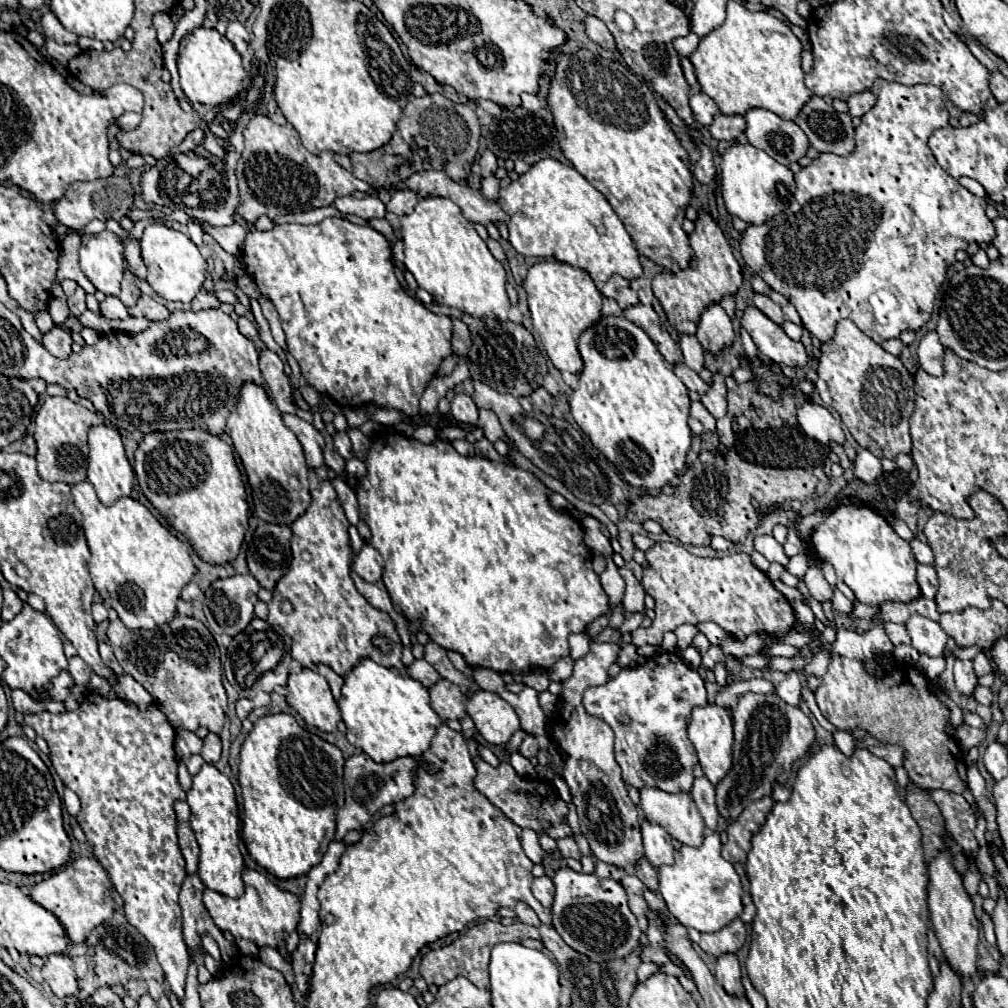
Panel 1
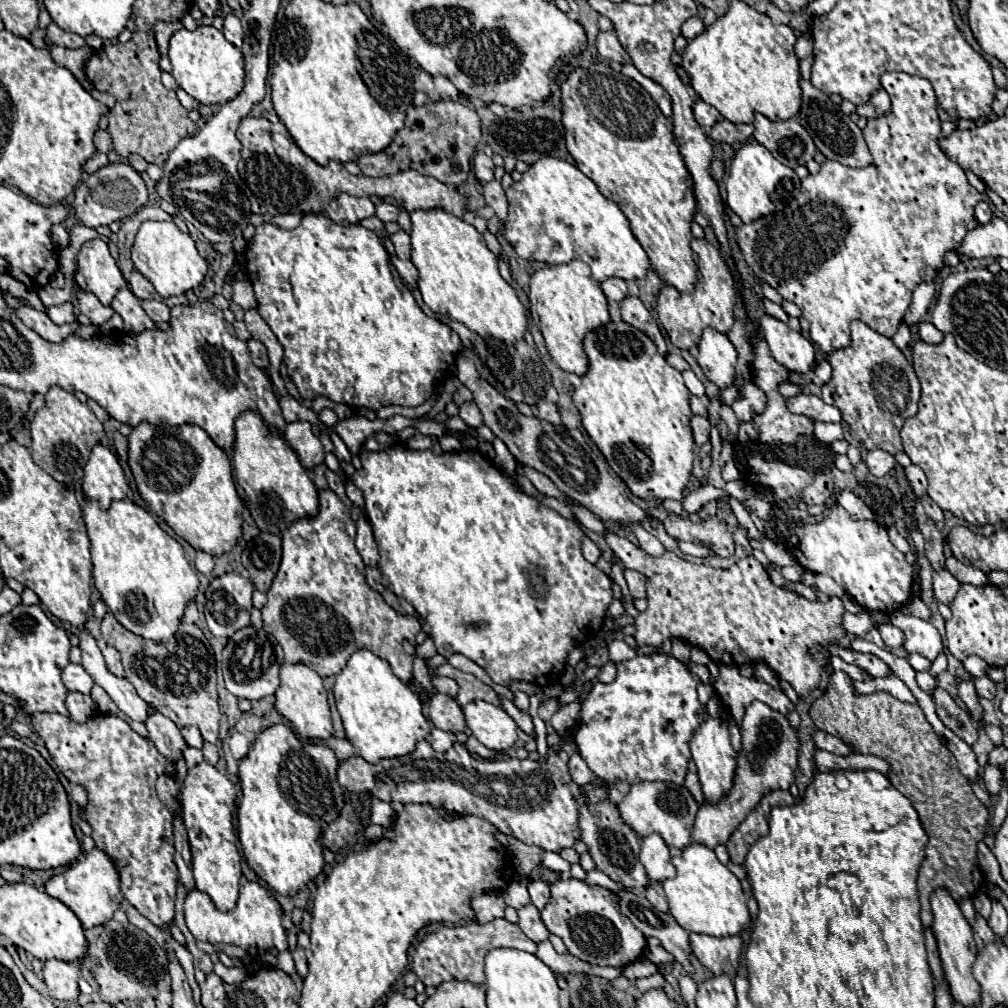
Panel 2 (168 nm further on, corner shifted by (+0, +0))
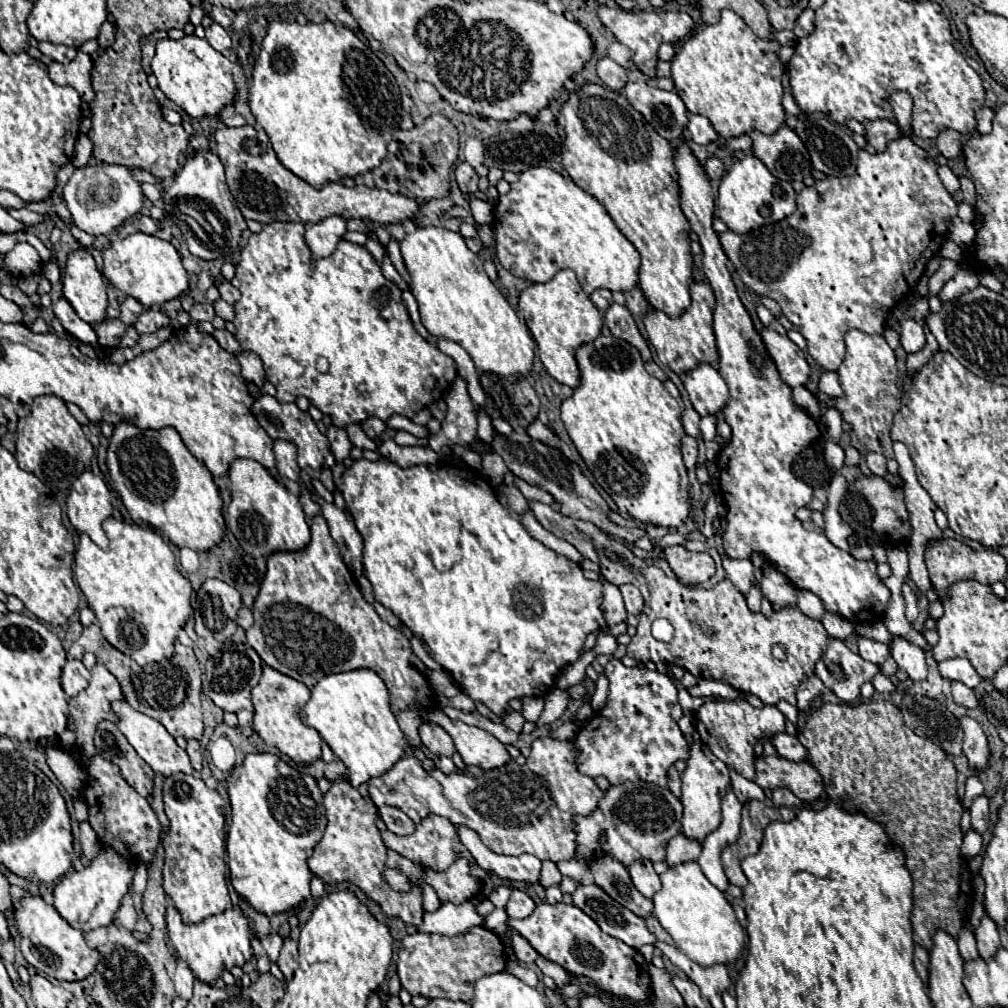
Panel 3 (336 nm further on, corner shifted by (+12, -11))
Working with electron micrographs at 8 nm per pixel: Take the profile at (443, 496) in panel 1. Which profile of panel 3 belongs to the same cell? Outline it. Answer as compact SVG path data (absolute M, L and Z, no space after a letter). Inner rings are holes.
M359 459L353 461L353 465L345 471L339 491L343 493L345 505L353 513L353 523L363 537L363 565L365 565L365 575L373 585L375 599L387 609L391 609L393 615L399 617L399 621L423 641L429 655L453 677L453 681L461 687L465 695L469 695L473 701L485 703L495 715L507 713L509 701L515 697L517 699L539 697L551 691L555 673L565 665L575 663L581 657L585 637L591 631L597 631L607 625L605 615L601 611L601 601L603 601L601 581L585 579L579 563L573 563L571 559L557 555L555 551L533 539L521 525L519 515L497 501L491 485L479 471L459 465L445 465L439 467L439 471L431 471L427 465L413 465L409 469L401 469L389 459L377 459L377 461Z

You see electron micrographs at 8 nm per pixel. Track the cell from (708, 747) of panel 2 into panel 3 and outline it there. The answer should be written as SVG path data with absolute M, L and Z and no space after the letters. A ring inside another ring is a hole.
M693 743L691 757L687 759L687 769L681 773L681 781L683 781L681 833L693 841L705 841L705 837L713 833L721 823L721 799L731 783L729 767L721 759L717 759L703 743Z

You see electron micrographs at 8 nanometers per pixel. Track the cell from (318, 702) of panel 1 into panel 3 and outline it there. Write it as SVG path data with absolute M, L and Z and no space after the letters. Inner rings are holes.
M263 665L263 677L257 683L257 687L253 687L251 697L253 697L253 707L255 707L253 709L253 727L267 745L275 745L283 755L291 757L299 765L309 765L309 763L315 763L317 759L321 759L321 743L323 741L321 741L319 733L315 729L303 725L299 719L301 707L309 701L309 689L303 683L275 671L269 665Z

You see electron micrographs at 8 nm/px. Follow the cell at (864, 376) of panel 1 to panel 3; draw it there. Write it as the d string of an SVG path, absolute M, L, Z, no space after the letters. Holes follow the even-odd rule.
M857 329L845 333L847 355L839 367L841 387L845 391L843 399L827 401L829 407L837 407L843 413L843 419L853 427L857 439L865 445L867 451L893 457L893 441L889 437L893 425L893 413L899 409L901 391L897 387L897 359L893 349L887 345L883 335L867 335Z

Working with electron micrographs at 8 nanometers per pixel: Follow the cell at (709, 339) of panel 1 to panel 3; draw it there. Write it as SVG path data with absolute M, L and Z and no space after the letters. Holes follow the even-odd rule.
M699 365L697 369L689 371L683 381L689 401L699 417L715 415L725 407L729 401L729 389L719 371L713 365Z

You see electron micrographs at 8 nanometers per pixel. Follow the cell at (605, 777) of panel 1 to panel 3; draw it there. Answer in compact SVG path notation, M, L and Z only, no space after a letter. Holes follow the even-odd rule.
M599 857L589 865L589 871L595 879L595 883L607 893L611 895L617 903L621 903L623 907L627 907L629 911L633 911L635 915L647 919L653 913L653 901L643 897L631 883L631 877L627 873L627 869L611 859L611 857Z

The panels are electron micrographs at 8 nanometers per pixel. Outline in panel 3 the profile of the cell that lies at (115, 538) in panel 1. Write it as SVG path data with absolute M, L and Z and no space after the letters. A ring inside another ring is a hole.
M109 517L105 521L109 549L99 549L81 535L75 553L75 579L95 611L103 637L141 667L173 657L177 631L191 615L191 583L177 569L169 545L153 529Z

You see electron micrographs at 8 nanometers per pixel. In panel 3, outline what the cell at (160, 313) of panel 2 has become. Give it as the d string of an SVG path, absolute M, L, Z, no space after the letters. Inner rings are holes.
M147 309L141 313L141 317L137 319L137 323L133 325L137 329L139 335L143 333L155 333L157 329L161 327L167 327L169 325L169 317L161 311L155 311L155 309Z

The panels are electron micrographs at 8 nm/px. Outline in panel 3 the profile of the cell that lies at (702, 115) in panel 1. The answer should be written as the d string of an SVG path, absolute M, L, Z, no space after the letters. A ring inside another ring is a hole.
M691 115L687 129L691 133L691 139L699 145L709 145L709 143L715 143L715 141L721 141L721 137L713 129L711 121L703 115Z

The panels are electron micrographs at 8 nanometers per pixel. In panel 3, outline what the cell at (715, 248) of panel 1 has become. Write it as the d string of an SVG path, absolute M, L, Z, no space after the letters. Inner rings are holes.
M707 283L691 285L691 301L693 301L691 307L677 319L671 319L663 311L655 311L655 309L651 309L643 319L647 337L655 347L659 361L669 365L669 369L675 371L677 375L687 373L701 363L709 363L713 367L717 367L719 363L715 335L713 335L713 309L715 309L713 289Z

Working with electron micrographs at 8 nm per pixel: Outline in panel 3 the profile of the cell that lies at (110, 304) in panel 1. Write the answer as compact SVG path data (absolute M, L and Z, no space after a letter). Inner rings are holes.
M59 299L57 305L53 307L53 313L55 313L55 317L61 321L61 325L65 327L65 331L67 331L69 335L77 337L77 339L83 341L83 343L95 345L97 335L95 335L93 327L91 327L89 323L85 323L85 321L75 313L75 309L69 305L67 299Z

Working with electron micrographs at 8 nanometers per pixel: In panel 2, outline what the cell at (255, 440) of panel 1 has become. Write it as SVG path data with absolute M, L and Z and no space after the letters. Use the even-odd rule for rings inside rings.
M245 410L235 420L233 466L239 486L245 490L249 510L263 532L281 534L291 522L317 514L317 488L309 480L297 452L289 448L279 432L265 424L257 410Z

